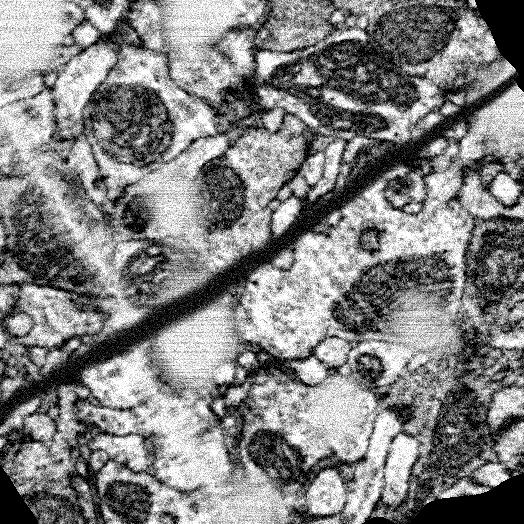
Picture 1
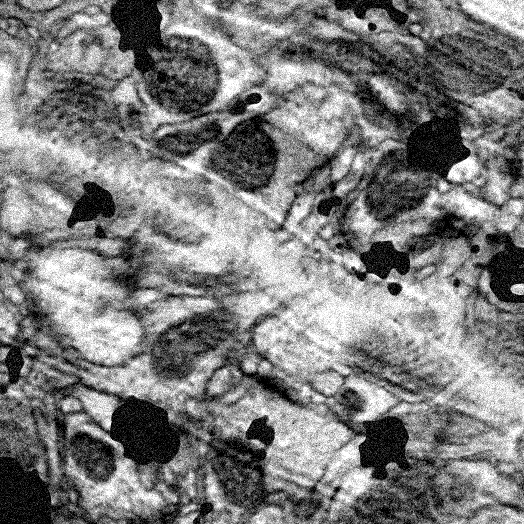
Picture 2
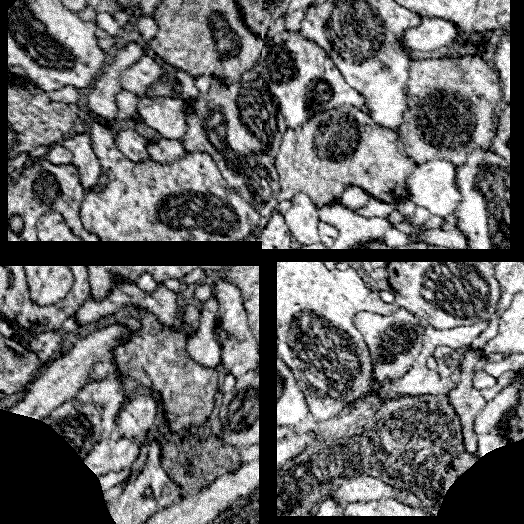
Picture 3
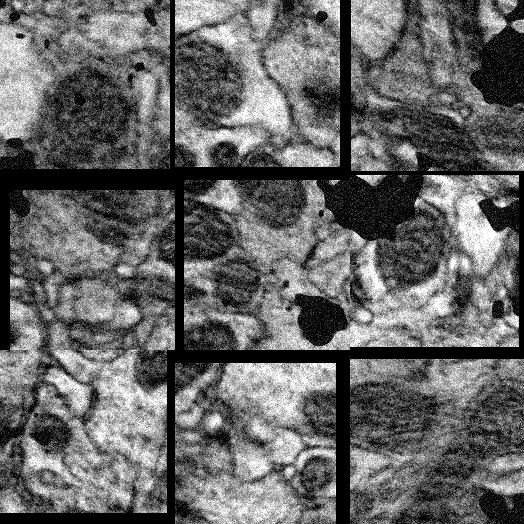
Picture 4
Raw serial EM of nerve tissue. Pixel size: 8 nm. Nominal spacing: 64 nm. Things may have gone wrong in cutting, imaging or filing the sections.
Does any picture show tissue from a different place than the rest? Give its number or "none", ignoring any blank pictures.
none

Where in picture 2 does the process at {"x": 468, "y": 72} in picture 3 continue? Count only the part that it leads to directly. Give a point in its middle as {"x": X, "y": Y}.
{"x": 238, "y": 18}

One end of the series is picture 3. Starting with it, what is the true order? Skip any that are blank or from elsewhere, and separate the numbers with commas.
3, 4, 1, 2

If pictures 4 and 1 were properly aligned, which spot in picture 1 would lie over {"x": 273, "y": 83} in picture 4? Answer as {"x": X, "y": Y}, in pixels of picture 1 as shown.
{"x": 193, "y": 99}

